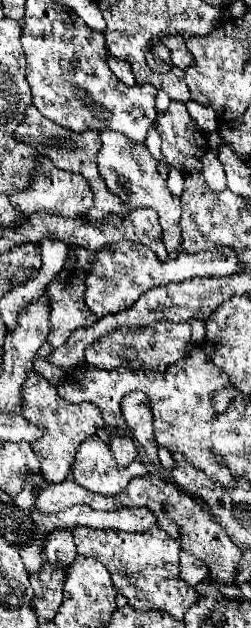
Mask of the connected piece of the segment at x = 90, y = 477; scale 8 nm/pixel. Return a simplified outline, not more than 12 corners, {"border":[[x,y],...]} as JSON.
{"border":[[84,440],[72,480],[98,494],[118,494],[148,474],[138,458],[116,468],[108,444]]}

